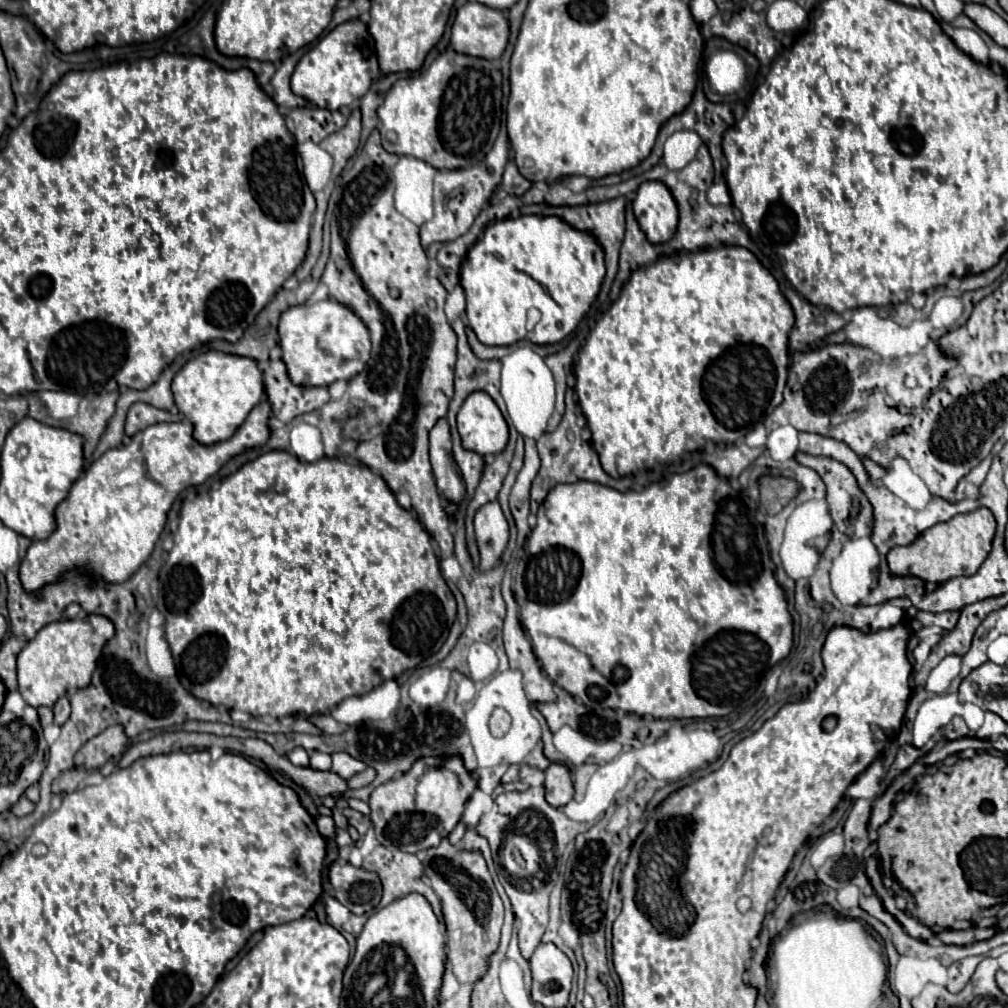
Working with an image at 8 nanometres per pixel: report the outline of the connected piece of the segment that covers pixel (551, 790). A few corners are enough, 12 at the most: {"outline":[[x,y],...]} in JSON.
{"outline":[[563,763],[545,771],[545,799],[563,807],[573,799],[571,771]]}

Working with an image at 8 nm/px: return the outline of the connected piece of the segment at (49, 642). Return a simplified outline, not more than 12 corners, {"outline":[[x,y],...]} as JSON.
{"outline":[[113,623],[43,627],[17,657],[19,693],[53,707],[87,687]]}

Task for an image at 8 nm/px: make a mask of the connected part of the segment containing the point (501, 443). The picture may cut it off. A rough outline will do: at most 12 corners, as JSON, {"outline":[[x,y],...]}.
{"outline":[[485,391],[457,413],[465,449],[501,453],[509,427]]}

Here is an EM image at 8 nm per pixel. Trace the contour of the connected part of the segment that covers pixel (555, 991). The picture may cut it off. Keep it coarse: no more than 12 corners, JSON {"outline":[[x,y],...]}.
{"outline":[[553,943],[529,959],[533,1001],[565,1007],[573,967]]}

